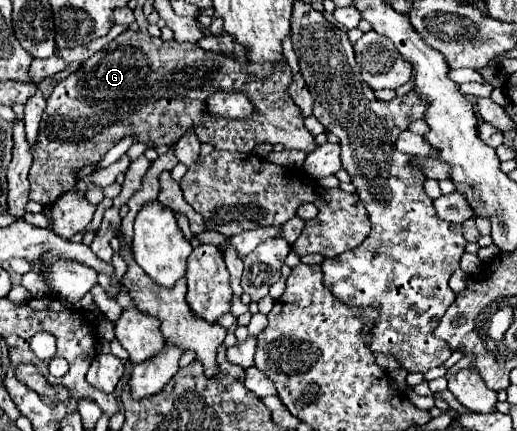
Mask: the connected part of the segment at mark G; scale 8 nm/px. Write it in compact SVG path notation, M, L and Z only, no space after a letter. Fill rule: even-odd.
M124 31L108 47L94 53L86 63L82 63L76 71L72 71L64 81L54 87L54 93L48 97L48 107L42 115L42 123L38 129L38 139L34 143L32 155L34 163L30 169L30 201L36 201L44 207L50 207L62 193L70 191L76 183L76 173L82 165L98 163L104 155L126 135L138 135L140 143L150 147L172 145L176 143L186 129L196 127L196 135L202 143L210 143L214 149L226 151L242 151L250 153L260 143L270 145L284 145L286 149L304 151L306 155L318 149L314 135L304 127L304 117L300 107L288 97L286 89L292 79L292 69L288 61L282 63L243 63L218 55L212 51L200 49L196 43L176 43L176 41L162 41L160 37L150 37L148 31ZM214 89L242 89L250 93L254 101L254 117L246 121L218 121L218 117L210 117L206 111L206 97Z

